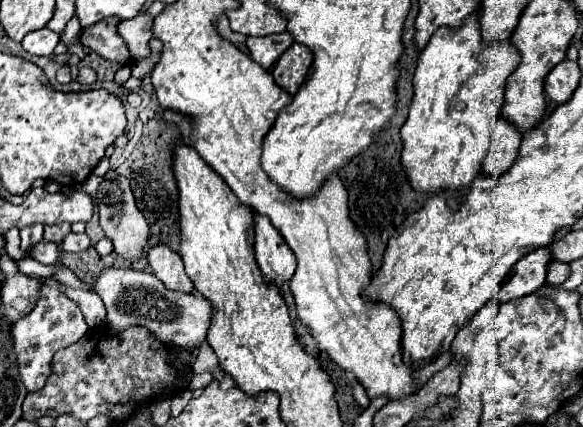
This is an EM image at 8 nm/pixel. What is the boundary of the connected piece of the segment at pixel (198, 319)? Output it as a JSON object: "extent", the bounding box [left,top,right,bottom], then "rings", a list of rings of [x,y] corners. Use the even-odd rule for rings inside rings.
{"extent":[92,268,212,348],"rings":[[[104,268],[94,282],[92,292],[102,298],[108,320],[116,320],[116,324],[120,324],[120,320],[126,320],[128,326],[144,326],[160,340],[170,340],[172,346],[180,348],[186,348],[188,344],[198,346],[198,342],[204,342],[206,338],[212,314],[210,302],[200,294],[194,296],[166,290],[166,286],[158,278],[154,278],[154,274],[132,268]]]}

